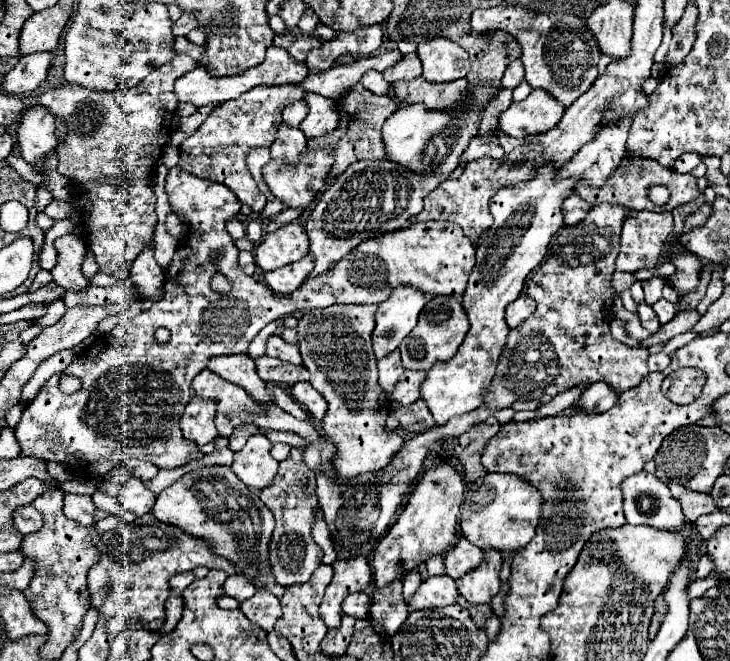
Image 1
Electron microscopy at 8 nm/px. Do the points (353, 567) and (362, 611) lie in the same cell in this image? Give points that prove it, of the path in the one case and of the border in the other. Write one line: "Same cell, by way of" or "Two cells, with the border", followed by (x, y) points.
Two cells, with the border (341, 613), (341, 605), (346, 596), (349, 596), (354, 592), (368, 591)

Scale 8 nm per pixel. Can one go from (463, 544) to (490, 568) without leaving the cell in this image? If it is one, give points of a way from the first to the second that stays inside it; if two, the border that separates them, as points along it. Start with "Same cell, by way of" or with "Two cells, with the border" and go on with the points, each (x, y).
Two cells, with the border (455, 579), (460, 578), (466, 572), (470, 572), (470, 570), (481, 564), (484, 557), (483, 549)

